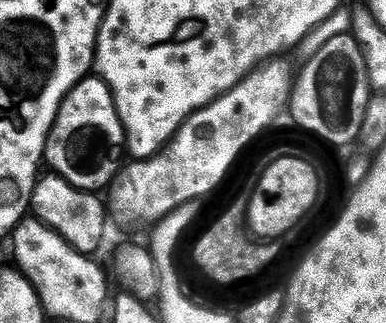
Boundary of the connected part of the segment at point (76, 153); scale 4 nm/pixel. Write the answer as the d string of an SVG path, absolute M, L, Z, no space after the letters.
M91 74L84 79L82 79L74 89L71 90L69 94L64 98L64 102L60 106L60 110L56 114L54 119L54 125L50 131L50 137L46 143L46 155L44 157L45 163L50 164L49 171L55 176L62 176L67 180L72 186L76 186L80 190L85 192L92 192L95 194L101 193L103 190L101 188L109 189L113 185L114 181L118 178L118 173L122 171L124 167L124 159L122 160L122 152L124 156L124 149L126 148L126 131L122 128L122 123L120 122L120 114L116 110L116 102L114 101L114 95L110 92L110 87L102 81L102 77L97 74Z

